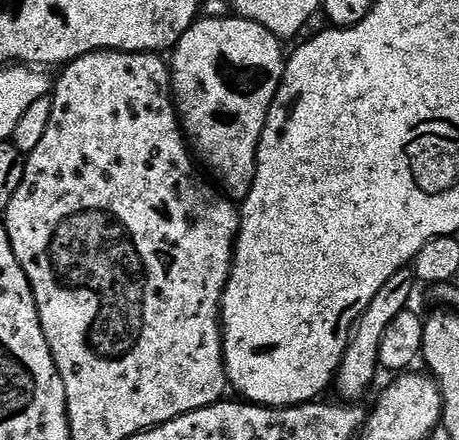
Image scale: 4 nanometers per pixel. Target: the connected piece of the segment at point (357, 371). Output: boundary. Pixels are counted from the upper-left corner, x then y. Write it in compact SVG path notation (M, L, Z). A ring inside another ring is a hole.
M407 268L396 272L380 292L376 292L376 300L362 314L362 321L358 323L349 348L346 350L344 360L338 369L336 379L337 397L342 400L358 400L358 397L369 388L374 382L374 377L380 374L378 357L380 356L380 340L384 336L384 331L388 329L388 324L400 316L410 305L410 297L414 294L416 279L413 269Z

